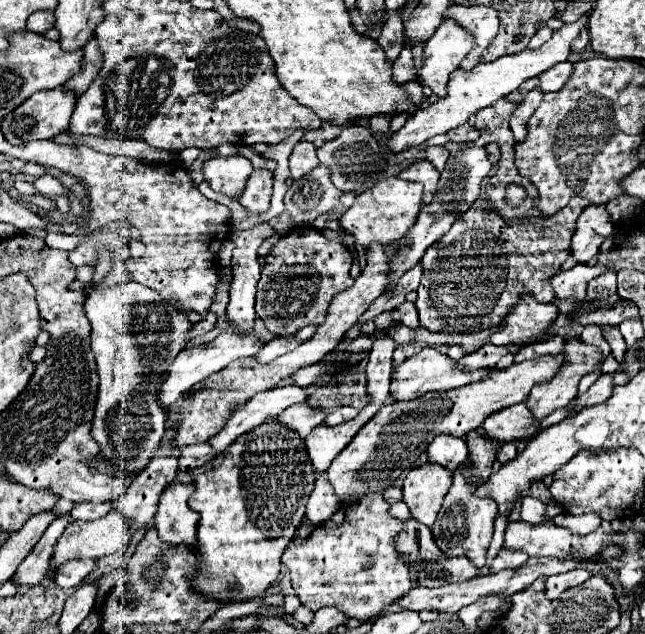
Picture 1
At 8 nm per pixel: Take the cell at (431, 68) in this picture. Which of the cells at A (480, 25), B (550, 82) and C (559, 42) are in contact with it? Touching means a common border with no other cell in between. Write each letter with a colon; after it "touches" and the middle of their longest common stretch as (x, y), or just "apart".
A: touches (467, 33)
B: apart
C: touches (447, 83)

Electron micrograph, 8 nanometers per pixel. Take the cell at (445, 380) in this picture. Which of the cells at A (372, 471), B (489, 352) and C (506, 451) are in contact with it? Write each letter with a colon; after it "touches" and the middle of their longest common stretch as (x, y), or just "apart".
A: touches (440, 390)
B: touches (470, 371)
C: apart

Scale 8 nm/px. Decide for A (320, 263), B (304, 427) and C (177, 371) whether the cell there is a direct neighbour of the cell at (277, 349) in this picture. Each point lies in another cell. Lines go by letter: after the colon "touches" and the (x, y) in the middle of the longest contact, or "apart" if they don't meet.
A: touches (310, 324)
B: apart
C: touches (258, 349)

